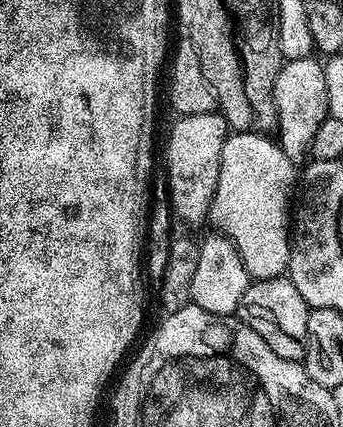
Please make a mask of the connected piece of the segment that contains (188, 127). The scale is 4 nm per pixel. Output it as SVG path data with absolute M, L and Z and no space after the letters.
M221 113L200 116L181 115L166 138L166 186L170 189L170 206L182 222L190 226L205 223L210 201L220 180L220 160L228 137L228 125Z

